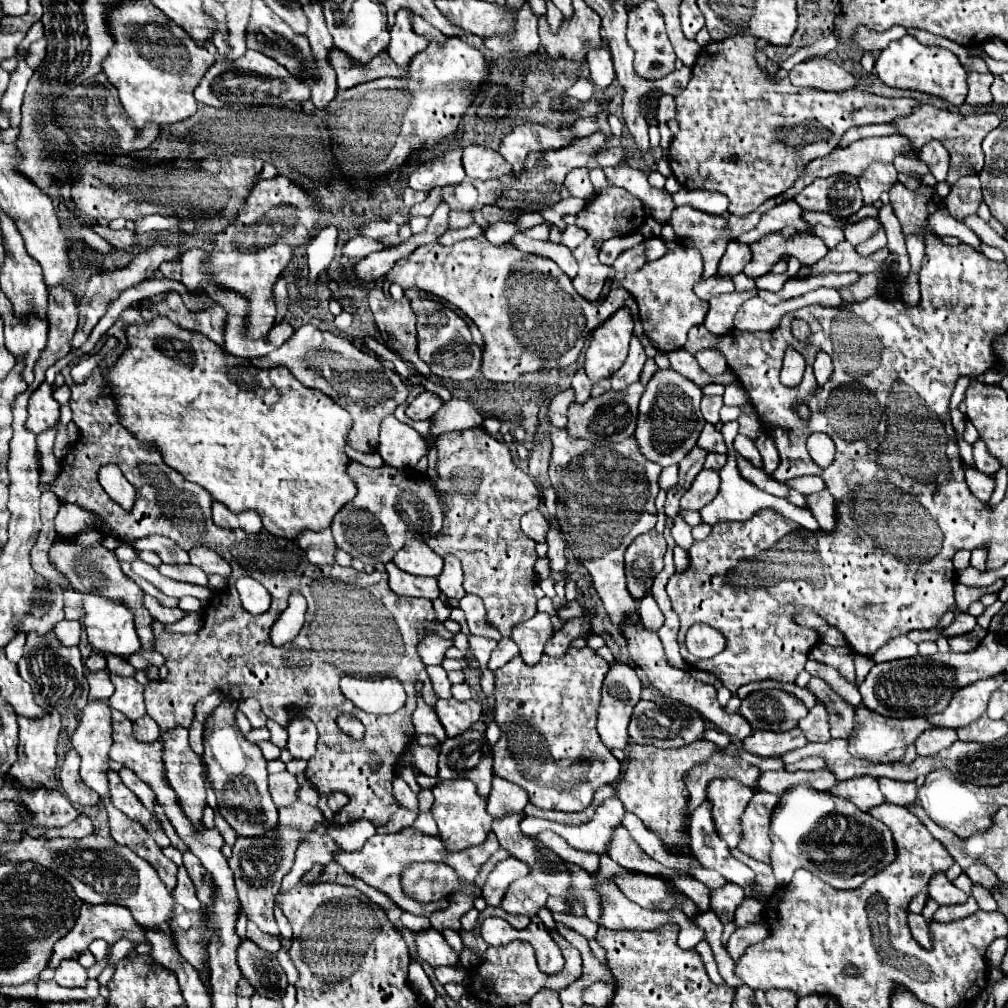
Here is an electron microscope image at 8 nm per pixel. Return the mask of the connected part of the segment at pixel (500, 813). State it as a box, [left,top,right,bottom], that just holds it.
[488,775,528,819]

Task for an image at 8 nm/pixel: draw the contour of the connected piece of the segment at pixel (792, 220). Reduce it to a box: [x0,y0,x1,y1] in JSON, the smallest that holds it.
[738,199,812,243]

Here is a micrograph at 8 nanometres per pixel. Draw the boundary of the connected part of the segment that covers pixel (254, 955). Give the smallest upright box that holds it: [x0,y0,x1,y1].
[238,939,288,999]

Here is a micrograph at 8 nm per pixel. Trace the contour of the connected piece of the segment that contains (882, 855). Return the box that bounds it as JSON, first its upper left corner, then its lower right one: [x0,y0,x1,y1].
[770,783,896,889]

